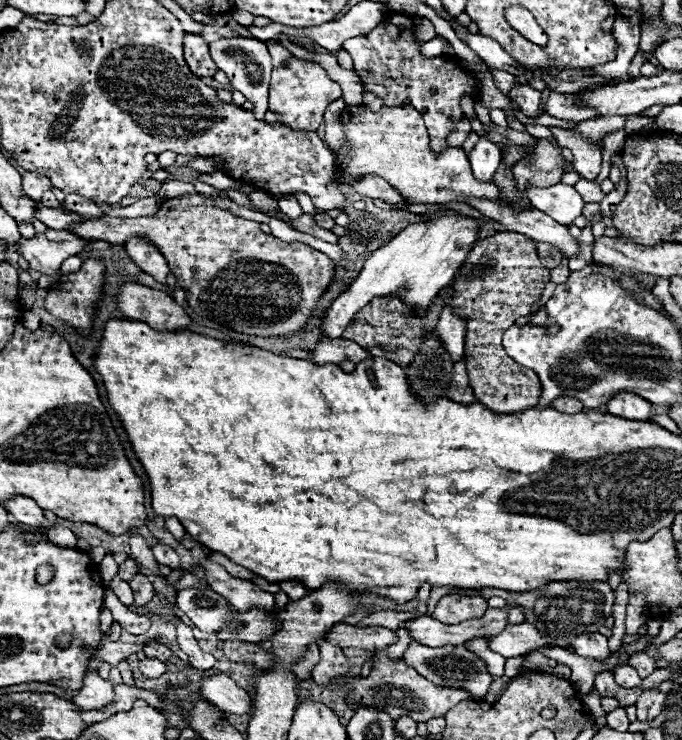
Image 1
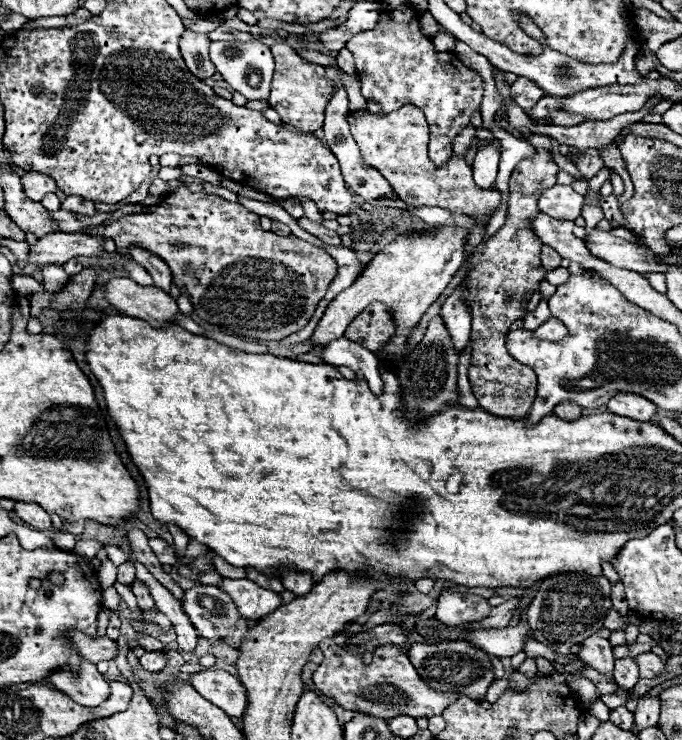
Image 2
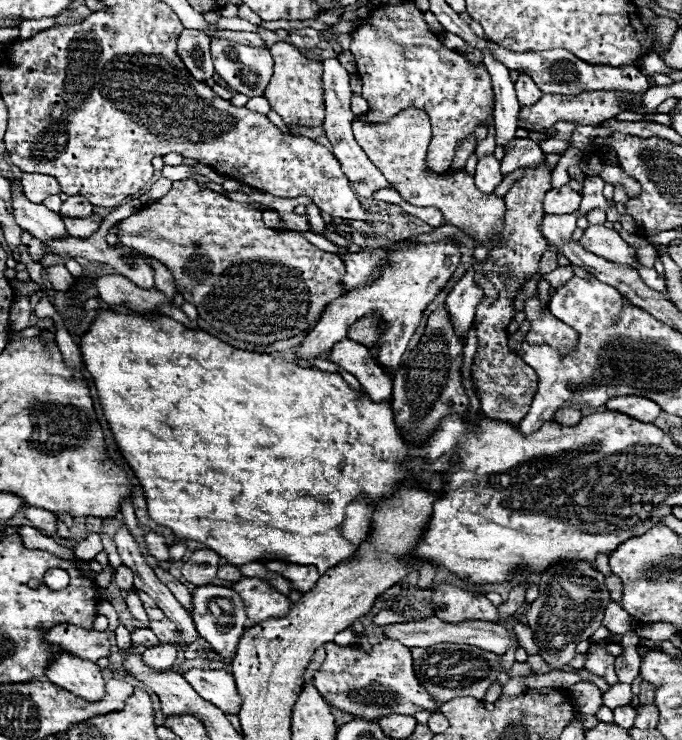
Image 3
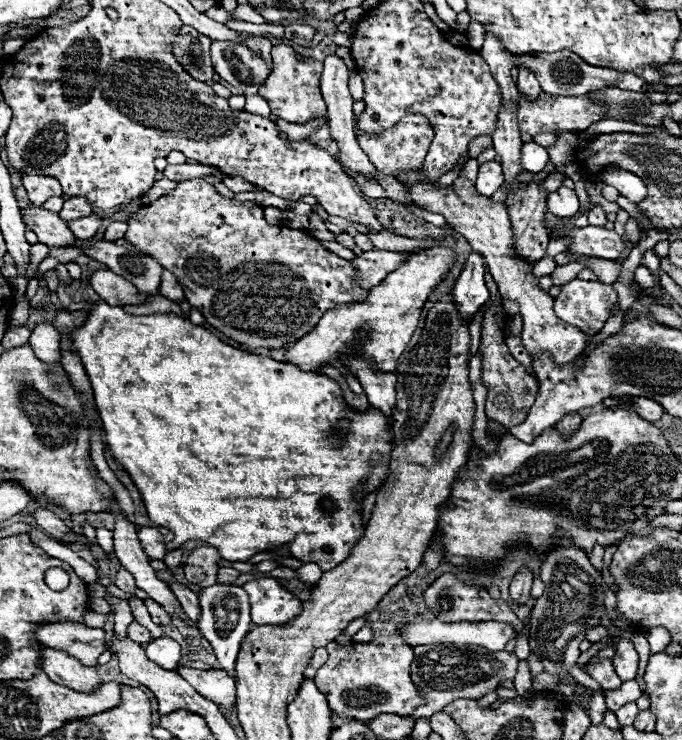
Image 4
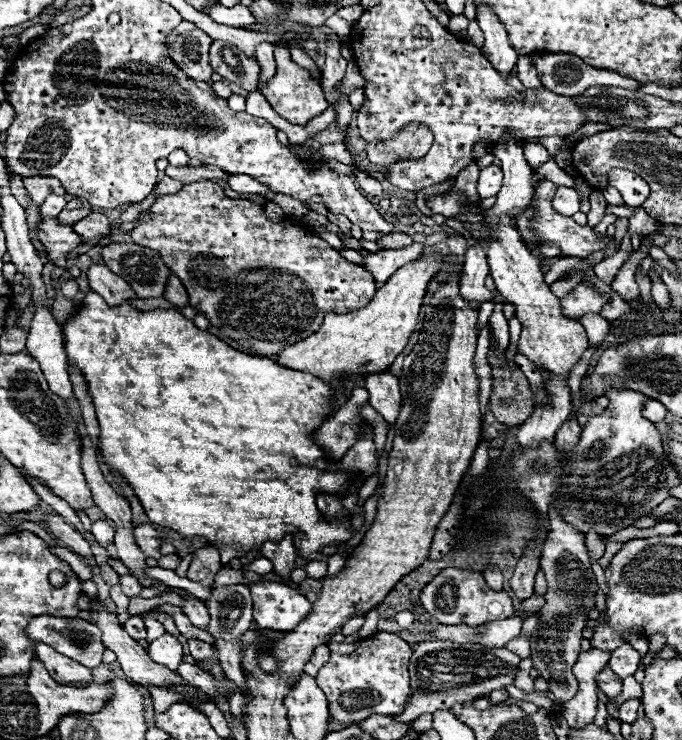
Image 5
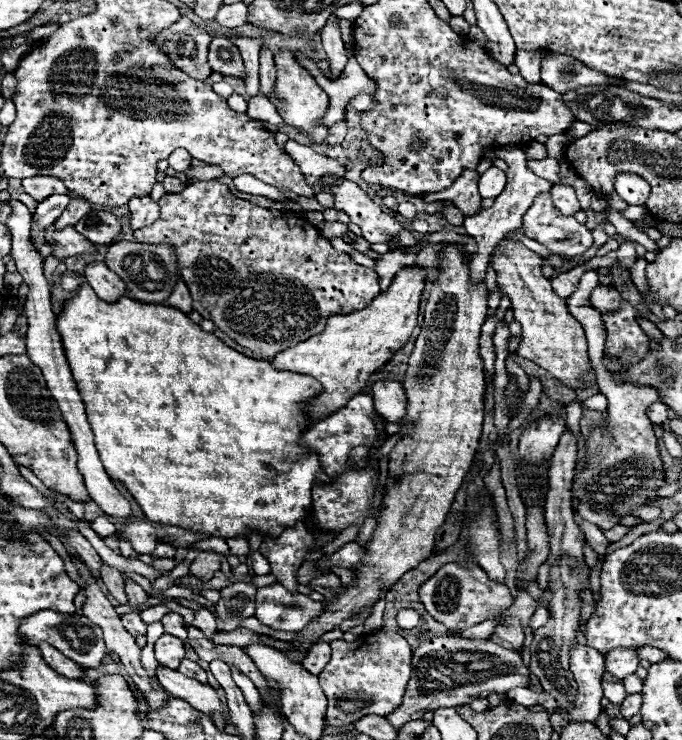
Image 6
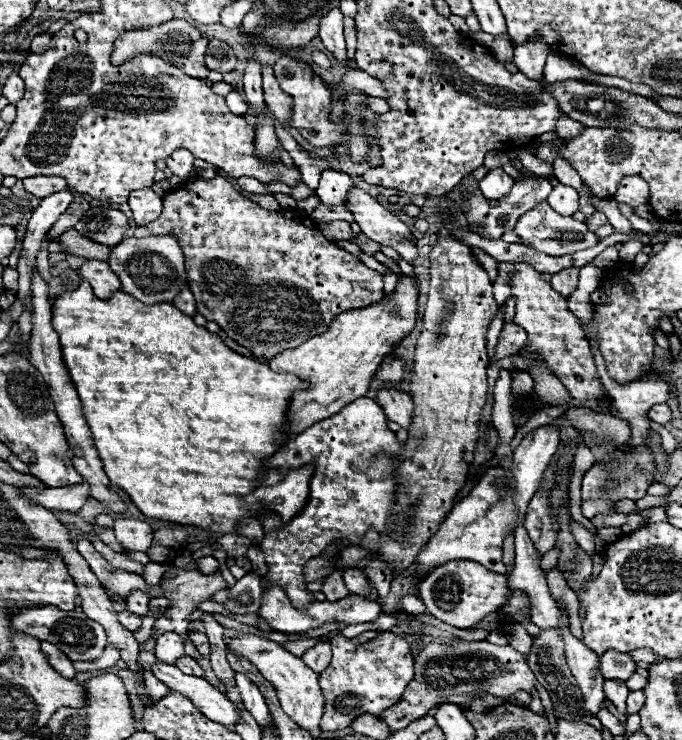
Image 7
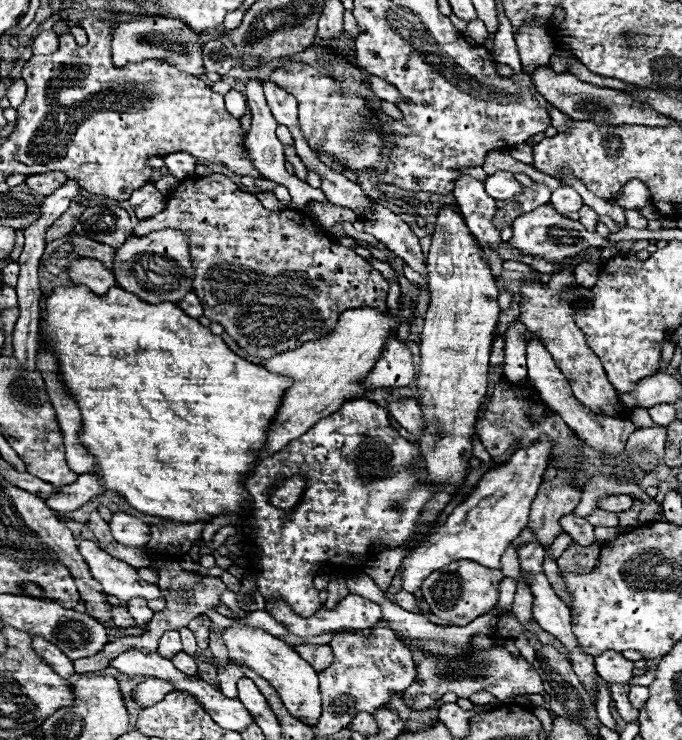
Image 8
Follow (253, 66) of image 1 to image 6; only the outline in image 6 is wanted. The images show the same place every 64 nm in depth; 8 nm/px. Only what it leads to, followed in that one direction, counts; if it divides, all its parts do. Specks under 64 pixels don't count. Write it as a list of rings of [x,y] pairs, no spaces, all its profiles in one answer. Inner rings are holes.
[[[214,38],[208,50],[208,64],[222,76],[234,76],[246,80],[246,66],[238,48],[226,38]]]

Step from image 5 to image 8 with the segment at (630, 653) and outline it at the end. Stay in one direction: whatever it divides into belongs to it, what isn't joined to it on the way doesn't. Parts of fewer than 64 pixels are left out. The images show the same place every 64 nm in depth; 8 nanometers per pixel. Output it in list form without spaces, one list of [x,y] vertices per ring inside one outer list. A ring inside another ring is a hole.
[[[608,650],[596,658],[596,670],[604,682],[620,682],[628,684],[632,678],[634,662],[626,660],[622,654]]]

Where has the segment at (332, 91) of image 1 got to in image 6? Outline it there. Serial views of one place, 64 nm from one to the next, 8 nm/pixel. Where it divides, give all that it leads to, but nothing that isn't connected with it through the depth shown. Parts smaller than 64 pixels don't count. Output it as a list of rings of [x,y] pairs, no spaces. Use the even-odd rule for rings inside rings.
[[[278,50],[276,52],[276,68],[278,68],[278,76],[276,76],[276,84],[274,84],[274,96],[270,96],[270,100],[276,106],[278,114],[284,118],[286,124],[302,130],[314,142],[324,142],[324,138],[328,134],[328,128],[318,126],[318,120],[324,116],[324,112],[328,108],[326,92],[316,84],[316,80],[308,74],[308,70],[302,68],[294,60],[292,52],[288,52],[288,50]]]

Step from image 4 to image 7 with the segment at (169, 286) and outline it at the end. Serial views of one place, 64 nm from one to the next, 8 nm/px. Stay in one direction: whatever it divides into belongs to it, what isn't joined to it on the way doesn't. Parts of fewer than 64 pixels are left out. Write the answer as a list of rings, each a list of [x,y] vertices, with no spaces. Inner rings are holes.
[[[182,288],[178,292],[178,300],[172,300],[172,304],[178,310],[182,310],[184,314],[188,314],[188,316],[194,316],[196,314],[196,302],[194,302],[194,296],[192,296],[192,292],[188,288]]]

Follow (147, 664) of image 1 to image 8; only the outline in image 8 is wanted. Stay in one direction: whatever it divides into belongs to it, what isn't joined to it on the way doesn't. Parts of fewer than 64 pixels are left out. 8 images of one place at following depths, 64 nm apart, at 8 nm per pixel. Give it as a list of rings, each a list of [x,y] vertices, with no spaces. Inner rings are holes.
[[[170,630],[170,632],[166,632],[166,634],[160,638],[160,644],[158,644],[158,654],[160,654],[160,656],[166,656],[168,660],[172,660],[178,652],[182,652],[180,634],[178,634],[176,630]]]

